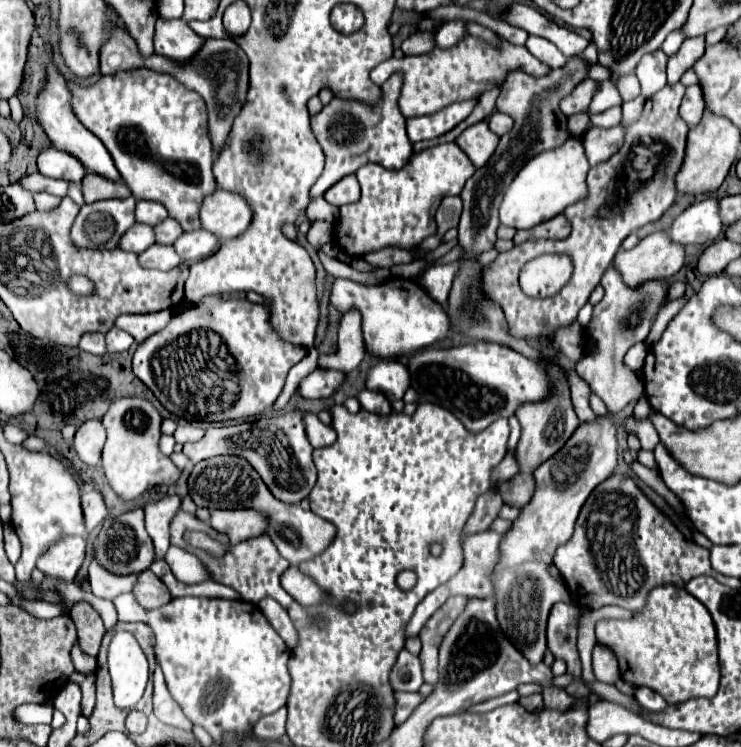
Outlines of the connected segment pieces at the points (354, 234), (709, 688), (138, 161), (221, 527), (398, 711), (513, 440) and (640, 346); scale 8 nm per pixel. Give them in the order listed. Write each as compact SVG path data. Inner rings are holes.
M442 143L414 153L410 161L398 171L388 171L378 165L360 167L360 171L356 171L356 177L362 187L362 197L358 203L340 207L340 217L334 223L334 243L352 257L362 257L384 247L418 247L426 237L436 233L434 213L440 205L440 199L446 195L460 195L464 183L474 175L474 171L476 167L456 143Z
M662 585L650 591L642 615L630 621L622 619L602 619L596 623L596 641L608 647L620 665L620 677L636 687L650 687L658 691L668 703L682 703L692 697L710 697L718 691L720 669L716 651L716 627L708 609L692 597L686 589L674 585Z
M148 69L120 71L114 75L102 75L96 85L76 85L68 81L68 91L72 95L70 105L72 113L88 131L92 131L108 149L114 159L116 169L120 171L124 183L130 187L136 199L158 201L166 207L168 215L176 219L184 231L200 229L198 209L204 195L216 189L212 175L212 143L206 127L206 105L196 91L186 89L182 83L164 73L154 73Z
M218 509L210 517L210 525L216 531L226 533L230 537L230 543L236 545L244 539L262 535L268 527L268 517L256 509Z
M400 691L400 693L394 693L394 697L396 697L396 709L394 709L394 723L396 725L404 723L408 719L410 711L414 711L414 707L418 707L420 701L424 701L424 697L418 693L402 693Z
M516 417L508 419L508 423L510 423L510 437L508 437L508 451L512 451L512 449L516 447L516 443L518 443L518 439L520 439L520 423L518 423L518 419L516 419Z
M636 343L628 349L628 353L624 355L624 363L628 363L630 369L638 369L644 365L644 357L648 353L648 347L646 343Z

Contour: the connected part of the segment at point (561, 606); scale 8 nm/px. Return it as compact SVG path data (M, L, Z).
M556 603L550 609L548 617L548 649L556 659L564 659L568 673L580 677L580 657L576 649L576 631L578 631L580 609L570 603Z

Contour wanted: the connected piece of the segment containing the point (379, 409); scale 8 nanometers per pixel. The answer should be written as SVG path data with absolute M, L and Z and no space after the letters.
M364 389L364 391L358 395L358 401L362 403L362 409L366 409L366 411L370 411L370 413L376 413L376 415L390 415L390 413L392 413L390 401L384 399L384 395L380 395L380 393L376 393L376 391Z

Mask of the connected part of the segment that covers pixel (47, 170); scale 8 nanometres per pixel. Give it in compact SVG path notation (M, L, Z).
M56 147L44 149L38 157L40 173L52 179L64 179L72 183L80 183L86 175L84 165L80 165L72 155L66 155L64 151L58 151Z

